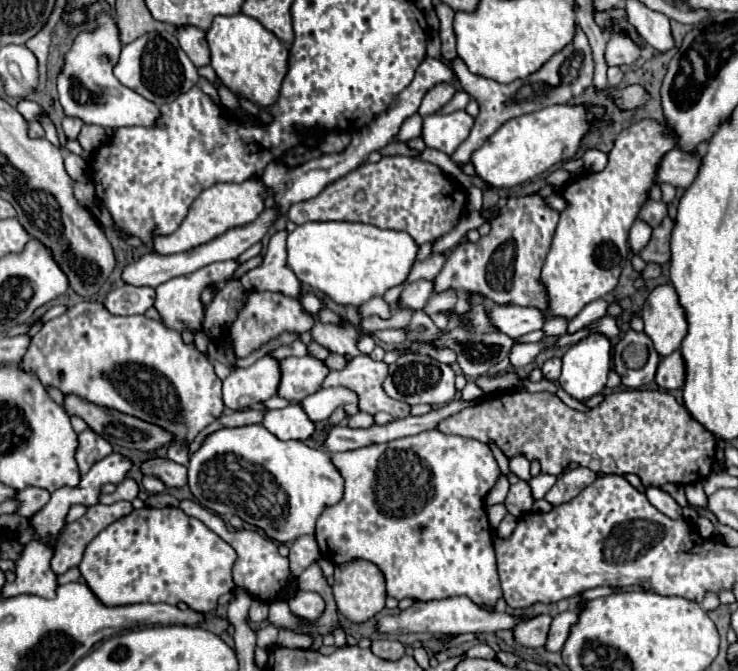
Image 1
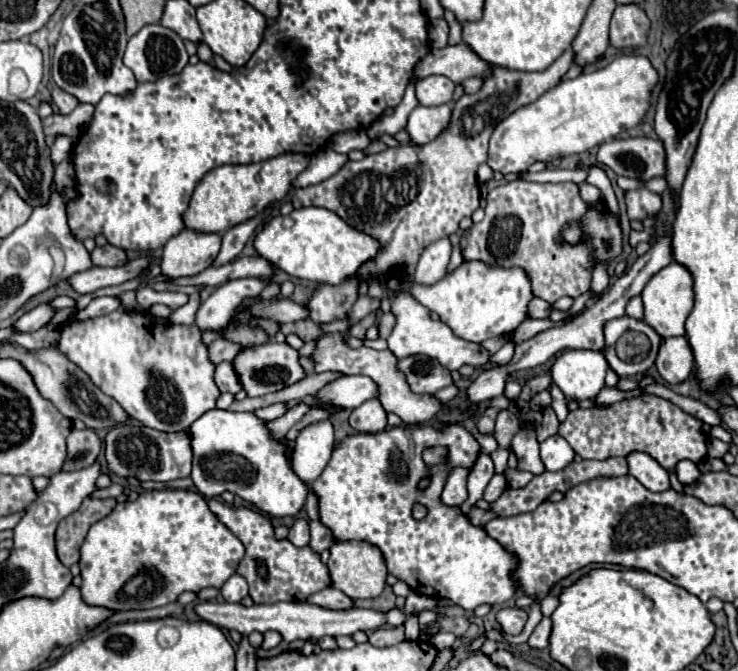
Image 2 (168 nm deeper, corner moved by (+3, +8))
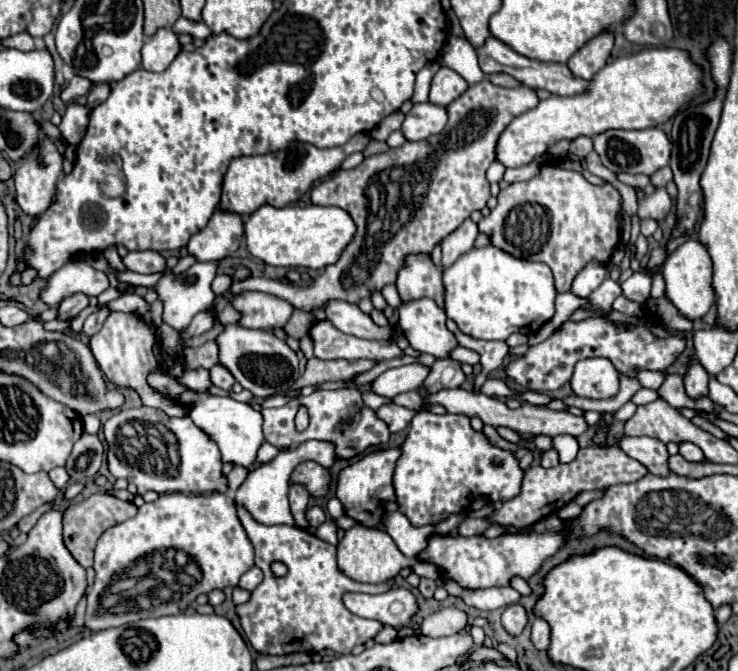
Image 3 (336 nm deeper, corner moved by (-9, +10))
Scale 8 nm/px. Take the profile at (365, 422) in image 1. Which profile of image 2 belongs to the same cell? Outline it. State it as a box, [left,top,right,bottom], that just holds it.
[350,398,386,432]

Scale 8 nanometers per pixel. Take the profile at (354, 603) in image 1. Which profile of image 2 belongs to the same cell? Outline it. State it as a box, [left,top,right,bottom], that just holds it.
[328,542,386,600]

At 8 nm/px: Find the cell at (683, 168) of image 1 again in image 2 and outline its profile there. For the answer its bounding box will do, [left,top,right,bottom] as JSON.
[596,138,666,182]

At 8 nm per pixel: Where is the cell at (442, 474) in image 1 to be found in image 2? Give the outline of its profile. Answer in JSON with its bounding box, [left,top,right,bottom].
[312,424,516,612]

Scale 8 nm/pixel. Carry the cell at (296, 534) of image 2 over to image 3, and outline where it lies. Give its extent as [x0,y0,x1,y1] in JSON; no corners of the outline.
[306,506,326,532]

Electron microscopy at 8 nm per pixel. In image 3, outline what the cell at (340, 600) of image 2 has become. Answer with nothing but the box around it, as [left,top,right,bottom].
[344,588,418,628]

